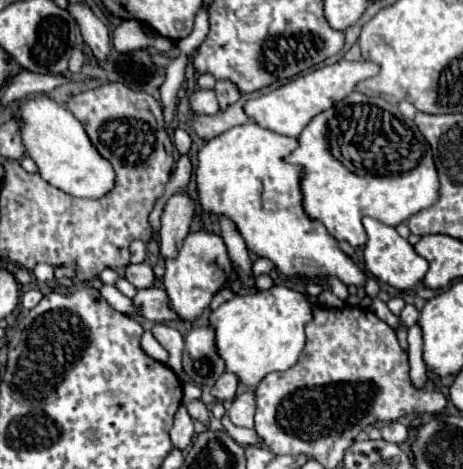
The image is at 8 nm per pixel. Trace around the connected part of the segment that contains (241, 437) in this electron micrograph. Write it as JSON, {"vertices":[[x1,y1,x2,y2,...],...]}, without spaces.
{"vertices":[[224,414,224,418,222,418,222,424,224,424,226,432,228,432,228,434,230,434,230,436,232,436,232,438,238,442,238,444,242,444,242,446,250,446,250,444,258,444,258,442,260,442,254,430,234,426,226,414]]}

